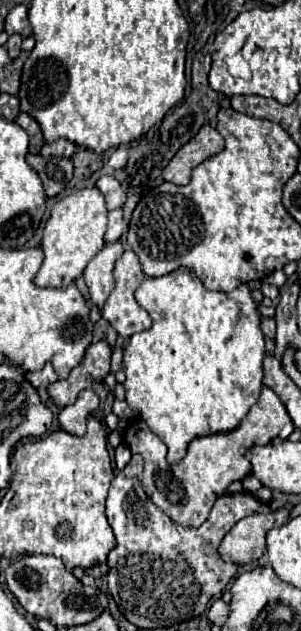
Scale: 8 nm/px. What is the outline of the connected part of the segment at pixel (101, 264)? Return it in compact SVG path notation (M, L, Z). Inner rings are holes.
M113 242L113 244L105 244L103 250L87 264L85 268L85 282L89 286L89 294L91 294L91 302L95 306L103 306L107 296L111 294L111 290L115 288L115 280L113 280L113 266L115 260L125 252L125 246L121 242Z

